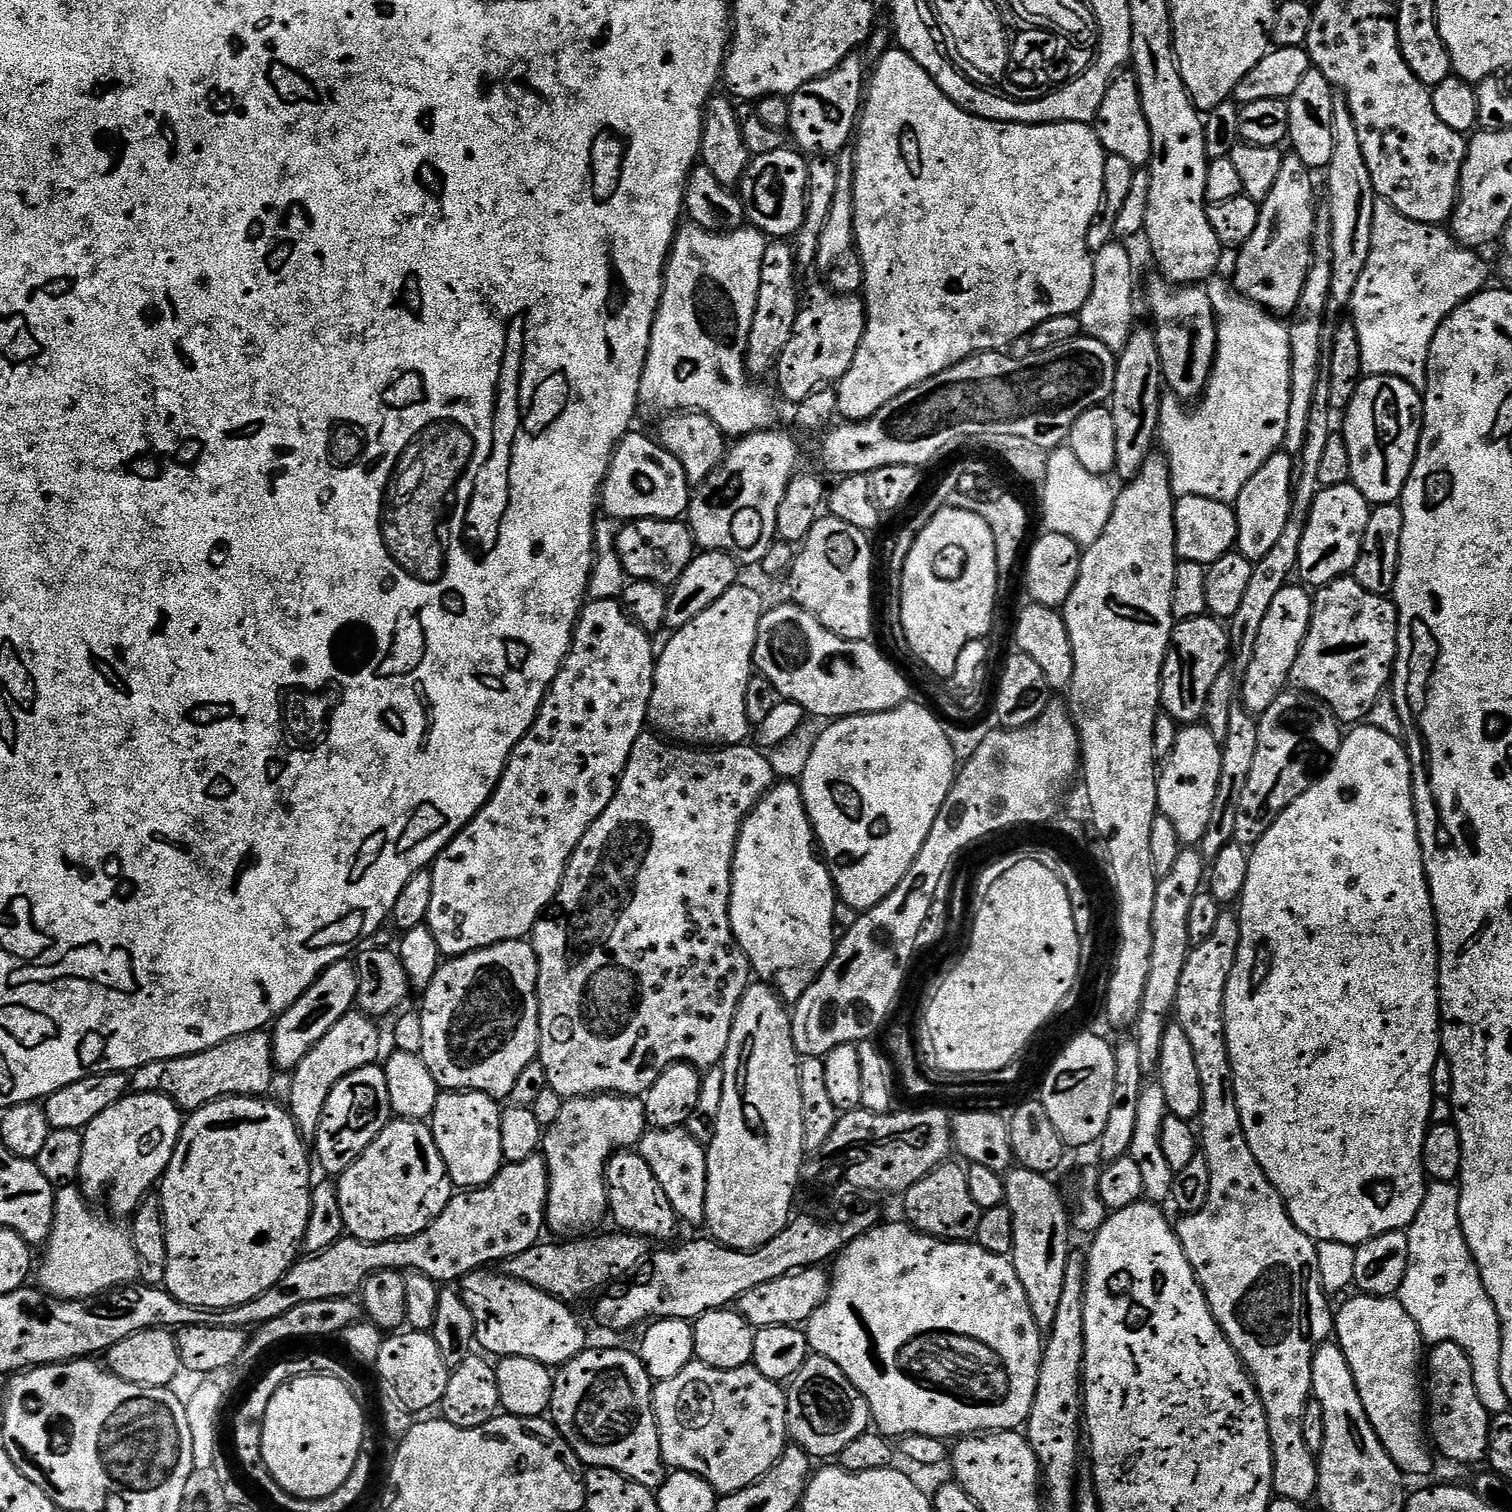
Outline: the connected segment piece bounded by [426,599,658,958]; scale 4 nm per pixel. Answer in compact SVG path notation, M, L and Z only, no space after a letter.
M619 599L588 600L581 608L580 618L576 621L572 633L572 647L568 650L568 656L564 659L560 673L554 678L554 682L548 687L547 694L544 695L540 713L537 714L532 729L523 736L513 750L512 756L508 759L508 765L504 767L500 783L497 784L495 792L492 793L482 811L444 847L443 852L431 865L433 889L426 923L430 932L434 934L434 940L438 942L441 957L465 956L507 940L523 940L531 933L540 917L545 915L549 905L555 901L556 891L560 888L562 878L566 874L566 866L569 858L572 857L572 851L578 846L578 842L582 842L586 830L600 817L602 810L610 806L616 793L616 785L619 784L620 776L624 773L624 767L630 758L630 750L648 724L648 703L652 697L658 655L657 649L655 647L652 649L652 640L653 637L649 633L633 622Z

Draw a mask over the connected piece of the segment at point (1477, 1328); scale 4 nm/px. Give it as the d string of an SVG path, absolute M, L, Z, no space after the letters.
M1429 1183L1422 1206L1406 1230L1410 1242L1410 1262L1398 1293L1401 1306L1414 1318L1421 1337L1435 1346L1454 1342L1466 1350L1474 1370L1474 1390L1489 1414L1509 1411L1506 1386L1502 1386L1502 1330L1498 1310L1486 1294L1478 1266L1462 1232L1458 1214L1460 1190L1456 1184Z

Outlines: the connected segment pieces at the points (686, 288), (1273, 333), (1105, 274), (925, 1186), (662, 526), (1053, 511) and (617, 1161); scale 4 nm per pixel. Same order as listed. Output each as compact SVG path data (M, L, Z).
M684 226L677 231L676 238L672 241L672 251L668 254L668 262L664 265L664 289L654 318L648 357L642 374L642 382L640 383L640 404L643 407L648 407L652 412L660 412L659 414L675 414L681 410L702 412L705 416L709 416L720 427L720 431L724 433L725 437L728 438L749 436L751 432L763 432L773 427L772 396L766 389L759 388L756 385L759 383L750 382L748 367L744 365L744 351L748 348L750 326L758 302L758 286L762 274L762 254L766 254L768 245L769 241L764 233L751 226L740 228L737 232L707 232L695 226Z
M1220 280L1213 282L1211 281L1207 285L1207 290L1210 294L1212 309L1217 316L1216 333L1218 334L1218 342L1216 343L1215 366L1212 367L1211 377L1208 379L1204 395L1194 406L1197 406L1194 410L1190 409L1192 408L1190 406L1185 406L1180 397L1172 393L1167 393L1161 397L1157 441L1159 447L1162 446L1163 448L1161 451L1168 462L1168 468L1171 470L1172 493L1175 497L1198 496L1214 498L1215 501L1232 504L1235 503L1238 494L1242 492L1242 488L1246 486L1250 478L1265 464L1267 458L1272 457L1284 445L1290 406L1290 336L1287 325L1281 319L1239 294L1227 281L1226 283Z
M1111 240L1093 255L1094 285L1089 298L1080 308L1081 331L1107 348L1119 351L1134 329L1134 264L1125 243Z
M945 1162L928 1176L923 1176L912 1188L903 1193L904 1212L907 1223L927 1236L949 1242L968 1242L975 1237L982 1209L970 1195L970 1186L966 1183L967 1171L963 1167Z
M642 519L629 521L617 531L616 552L629 579L671 586L695 556L696 543L685 521Z
M1067 446L1053 448L1048 452L1046 482L1044 492L1044 528L1049 532L1064 534L1078 544L1087 546L1098 542L1102 530L1110 522L1110 516L1116 505L1117 489L1108 485L1103 476L1090 474L1078 458L1074 458L1072 449Z
M621 1150L608 1159L608 1169L604 1175L604 1180L608 1184L608 1210L610 1220L617 1224L621 1233L629 1236L643 1236L649 1242L655 1240L668 1240L676 1232L678 1217L674 1206L670 1206L670 1198L662 1191L662 1185L658 1183L658 1178L654 1178L650 1166L646 1166L646 1158L642 1158L639 1151Z

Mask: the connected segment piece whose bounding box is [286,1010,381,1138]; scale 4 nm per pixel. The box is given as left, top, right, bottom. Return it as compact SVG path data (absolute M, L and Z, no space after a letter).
M353 1010L346 1013L341 1020L334 1022L334 1026L330 1026L330 1030L326 1030L324 1037L318 1038L314 1050L310 1050L310 1054L306 1054L306 1058L302 1058L302 1062L298 1062L298 1066L291 1069L293 1089L286 1094L286 1107L295 1118L301 1136L315 1137L322 1122L322 1110L326 1110L326 1098L330 1098L330 1090L334 1090L334 1086L338 1086L338 1082L342 1082L346 1074L354 1074L354 1070L364 1068L367 1064L376 1064L381 1059L380 1028L376 1024L379 1023L365 1012Z

